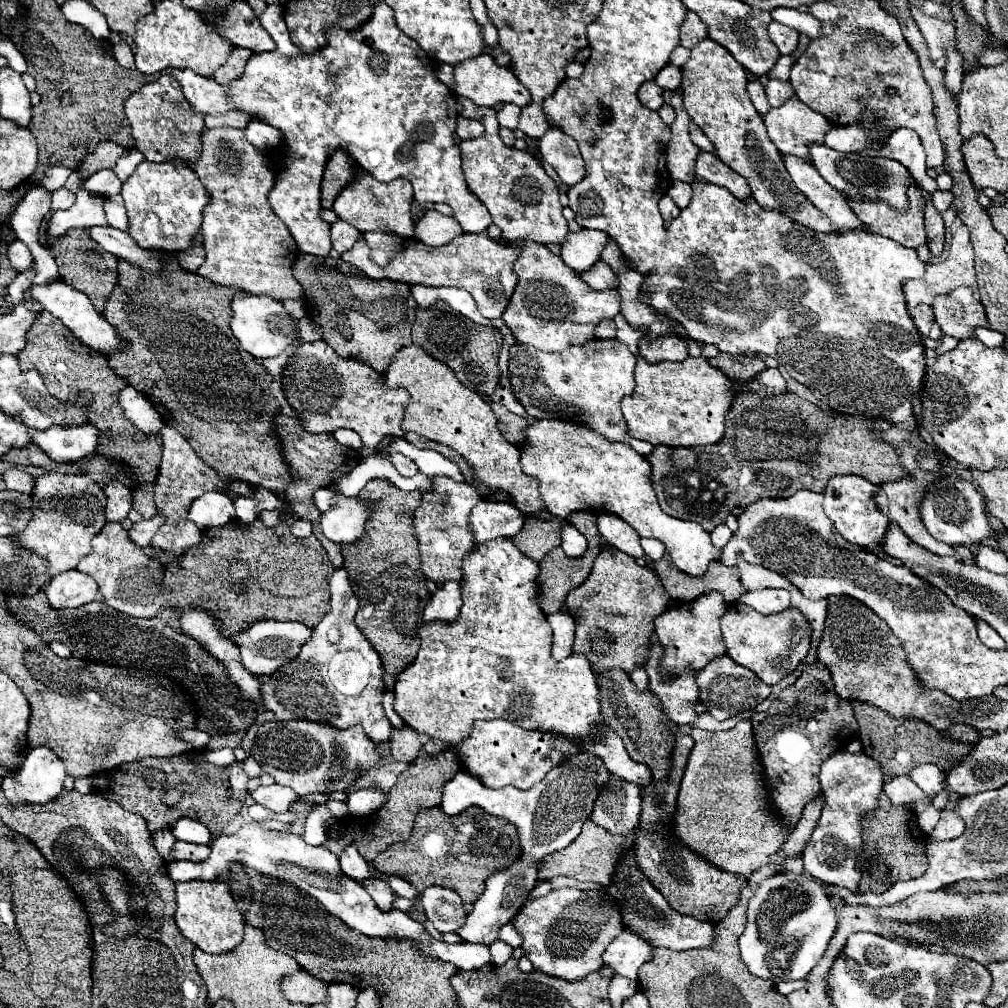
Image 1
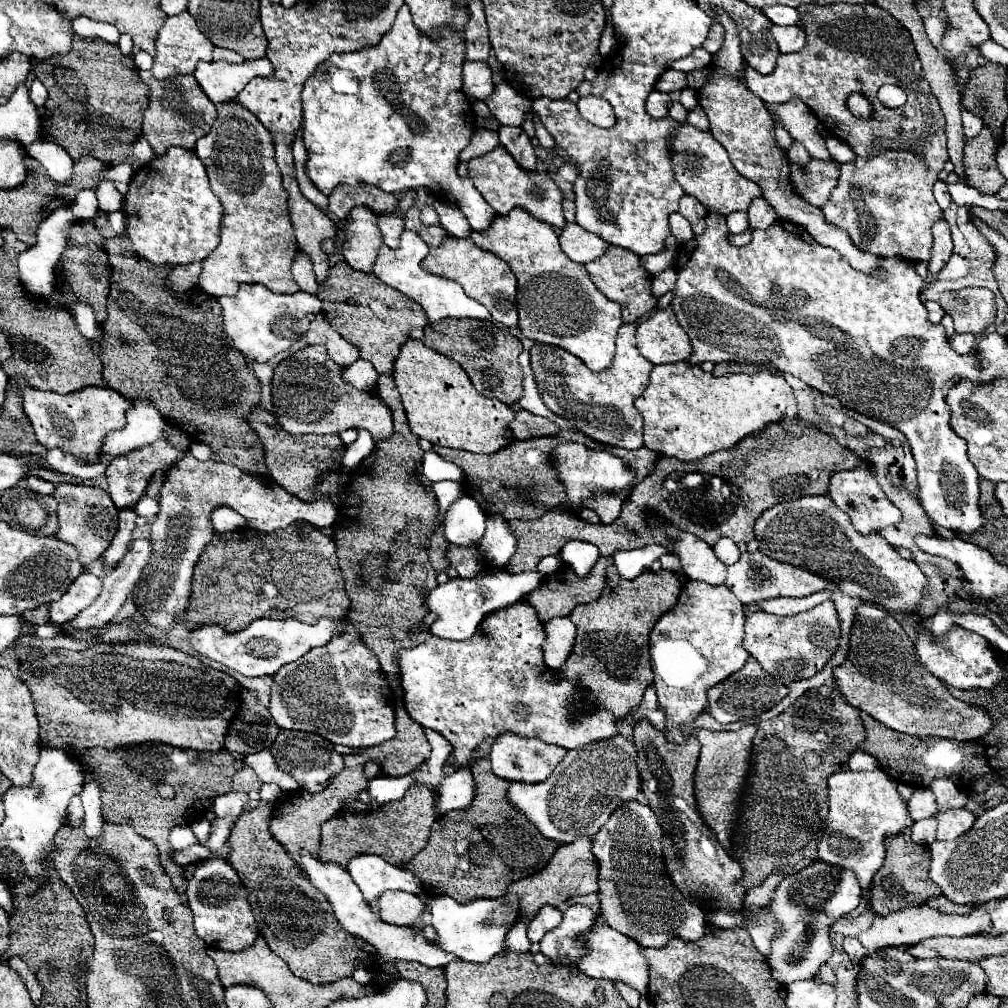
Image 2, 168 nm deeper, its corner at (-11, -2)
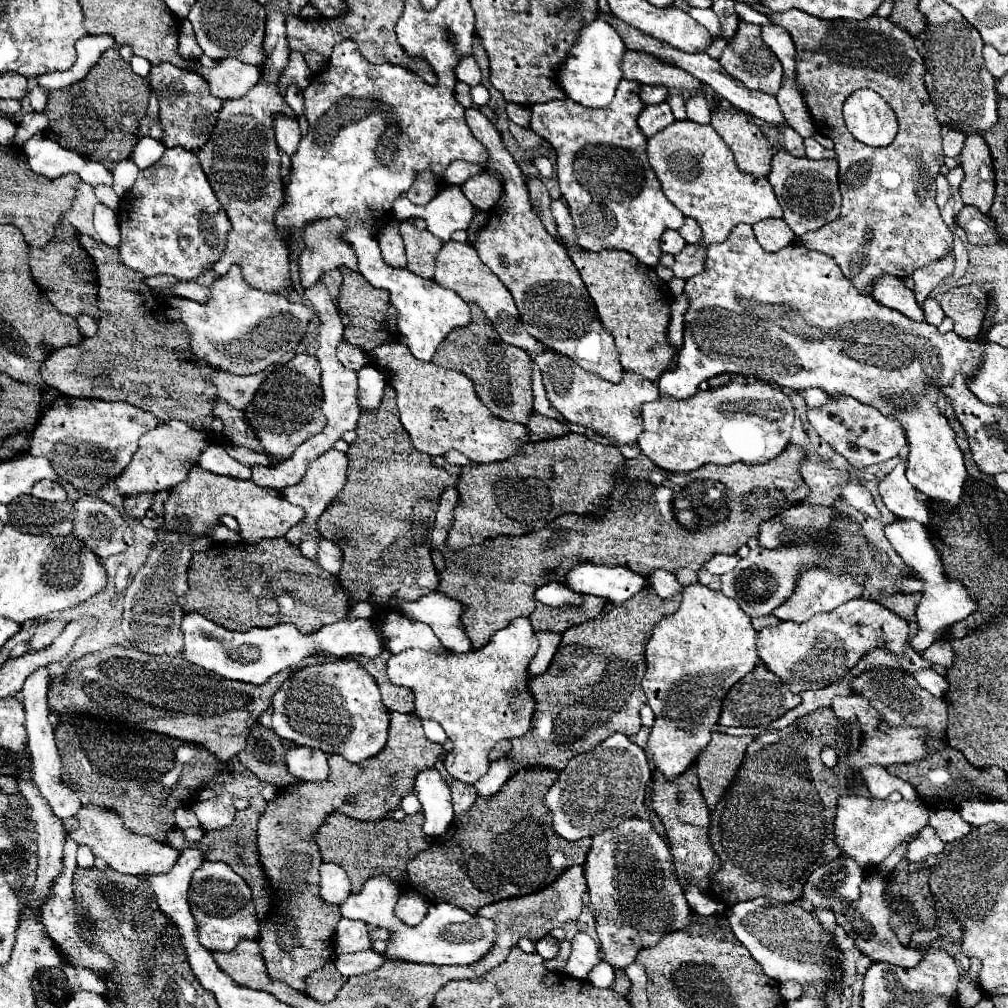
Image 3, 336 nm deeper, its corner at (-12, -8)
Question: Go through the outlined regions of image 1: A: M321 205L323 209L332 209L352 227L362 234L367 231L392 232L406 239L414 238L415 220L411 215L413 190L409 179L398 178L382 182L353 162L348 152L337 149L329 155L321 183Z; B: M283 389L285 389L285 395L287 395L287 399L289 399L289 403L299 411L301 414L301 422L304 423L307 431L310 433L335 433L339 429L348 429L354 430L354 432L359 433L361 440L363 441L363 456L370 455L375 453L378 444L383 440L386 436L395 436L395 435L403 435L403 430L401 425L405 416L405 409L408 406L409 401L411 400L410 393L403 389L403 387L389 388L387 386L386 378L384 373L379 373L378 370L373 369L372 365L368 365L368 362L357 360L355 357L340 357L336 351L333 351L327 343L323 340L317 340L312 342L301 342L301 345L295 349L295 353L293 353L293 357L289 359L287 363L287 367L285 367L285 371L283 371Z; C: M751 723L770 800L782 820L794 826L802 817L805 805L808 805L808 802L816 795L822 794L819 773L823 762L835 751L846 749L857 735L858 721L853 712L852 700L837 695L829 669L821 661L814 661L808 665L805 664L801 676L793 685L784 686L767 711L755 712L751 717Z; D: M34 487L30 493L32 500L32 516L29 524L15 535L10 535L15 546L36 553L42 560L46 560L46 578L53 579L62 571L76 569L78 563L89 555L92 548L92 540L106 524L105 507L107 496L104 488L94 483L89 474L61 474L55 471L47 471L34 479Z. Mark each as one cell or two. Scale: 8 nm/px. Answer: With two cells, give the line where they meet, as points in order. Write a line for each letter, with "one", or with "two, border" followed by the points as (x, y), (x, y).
A: two, border (354, 162), (353, 176), (334, 199), (332, 208)
B: one
C: one
D: one

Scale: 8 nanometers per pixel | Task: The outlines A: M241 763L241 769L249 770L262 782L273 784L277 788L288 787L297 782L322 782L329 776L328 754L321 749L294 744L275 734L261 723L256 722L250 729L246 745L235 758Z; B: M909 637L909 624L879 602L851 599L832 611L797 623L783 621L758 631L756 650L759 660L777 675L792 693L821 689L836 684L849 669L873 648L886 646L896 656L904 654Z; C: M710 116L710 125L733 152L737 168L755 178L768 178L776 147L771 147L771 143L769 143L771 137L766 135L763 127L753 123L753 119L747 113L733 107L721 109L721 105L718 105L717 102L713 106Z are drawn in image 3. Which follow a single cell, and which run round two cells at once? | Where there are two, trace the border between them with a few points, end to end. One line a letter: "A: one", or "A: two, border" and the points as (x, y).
A: two, border (294, 744), (284, 753), (283, 757), (288, 772), (298, 781)
B: one
C: one

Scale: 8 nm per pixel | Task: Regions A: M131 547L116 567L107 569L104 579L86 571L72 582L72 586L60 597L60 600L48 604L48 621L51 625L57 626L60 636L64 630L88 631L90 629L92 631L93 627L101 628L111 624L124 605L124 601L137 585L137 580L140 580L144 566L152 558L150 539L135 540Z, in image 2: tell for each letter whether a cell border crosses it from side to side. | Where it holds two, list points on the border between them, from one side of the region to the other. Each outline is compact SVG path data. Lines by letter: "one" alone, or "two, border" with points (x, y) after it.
A: two, border (103, 579), (99, 593), (91, 603), (70, 620), (57, 626)

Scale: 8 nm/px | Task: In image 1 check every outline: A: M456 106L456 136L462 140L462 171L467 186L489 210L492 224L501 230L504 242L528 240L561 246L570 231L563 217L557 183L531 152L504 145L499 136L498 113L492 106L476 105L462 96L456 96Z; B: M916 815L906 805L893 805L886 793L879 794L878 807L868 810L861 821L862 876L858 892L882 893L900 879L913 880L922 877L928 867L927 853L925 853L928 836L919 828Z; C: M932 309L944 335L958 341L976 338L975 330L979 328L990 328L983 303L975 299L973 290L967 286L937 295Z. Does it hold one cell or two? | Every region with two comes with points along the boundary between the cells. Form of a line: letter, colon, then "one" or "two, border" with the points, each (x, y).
A: two, border (458, 115), (461, 114), (478, 120), (484, 130), (477, 137), (462, 140)
B: one
C: one

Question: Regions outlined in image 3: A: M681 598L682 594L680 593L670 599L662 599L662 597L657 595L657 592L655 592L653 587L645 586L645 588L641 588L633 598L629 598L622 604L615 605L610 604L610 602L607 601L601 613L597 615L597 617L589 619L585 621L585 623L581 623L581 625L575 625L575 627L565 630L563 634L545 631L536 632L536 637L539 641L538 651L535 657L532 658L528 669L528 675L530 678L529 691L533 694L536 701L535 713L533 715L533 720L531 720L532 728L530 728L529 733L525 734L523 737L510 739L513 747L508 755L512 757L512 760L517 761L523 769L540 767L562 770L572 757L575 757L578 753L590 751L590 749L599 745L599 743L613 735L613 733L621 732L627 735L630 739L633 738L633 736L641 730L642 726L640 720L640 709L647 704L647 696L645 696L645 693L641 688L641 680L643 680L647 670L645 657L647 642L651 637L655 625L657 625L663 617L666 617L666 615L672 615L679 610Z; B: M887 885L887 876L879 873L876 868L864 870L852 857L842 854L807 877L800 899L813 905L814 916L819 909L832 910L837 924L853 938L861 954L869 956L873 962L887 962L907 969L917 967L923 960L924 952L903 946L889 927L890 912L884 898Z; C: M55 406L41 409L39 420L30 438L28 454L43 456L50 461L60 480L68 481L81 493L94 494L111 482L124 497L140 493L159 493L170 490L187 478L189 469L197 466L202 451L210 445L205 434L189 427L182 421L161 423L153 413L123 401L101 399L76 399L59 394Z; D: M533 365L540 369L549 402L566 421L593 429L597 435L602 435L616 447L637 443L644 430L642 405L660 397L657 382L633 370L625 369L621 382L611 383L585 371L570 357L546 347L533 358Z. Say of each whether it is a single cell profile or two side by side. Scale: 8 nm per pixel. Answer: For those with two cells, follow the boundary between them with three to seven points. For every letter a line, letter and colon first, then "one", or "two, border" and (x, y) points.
A: two, border (562, 634), (560, 643), (548, 667), (544, 672), (530, 678)
B: two, border (864, 870), (857, 899), (852, 901), (839, 900), (832, 909)
C: two, border (161, 423), (147, 431), (139, 439), (137, 448), (130, 460), (120, 474), (111, 482)
D: one

